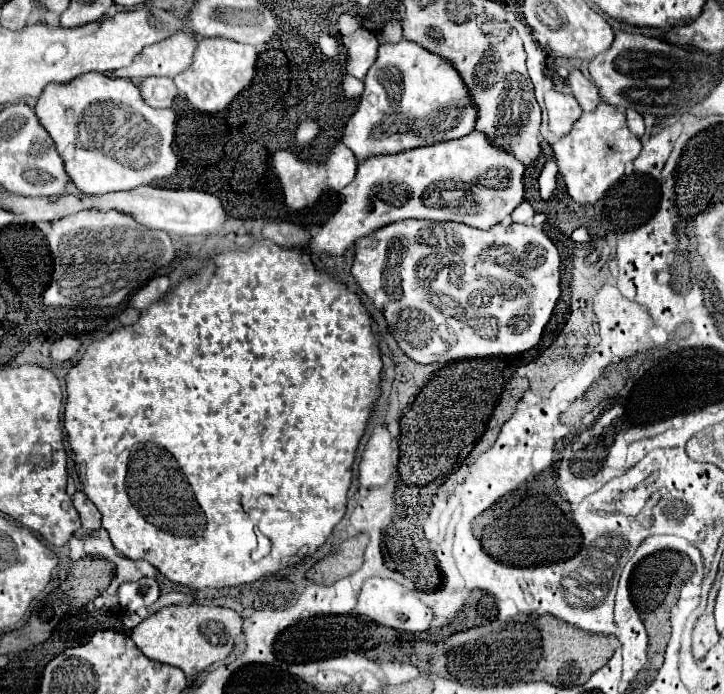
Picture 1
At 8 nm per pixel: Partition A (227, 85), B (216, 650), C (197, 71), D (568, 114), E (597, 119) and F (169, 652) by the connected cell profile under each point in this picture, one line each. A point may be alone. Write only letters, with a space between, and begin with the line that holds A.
A C
B F
D
E

